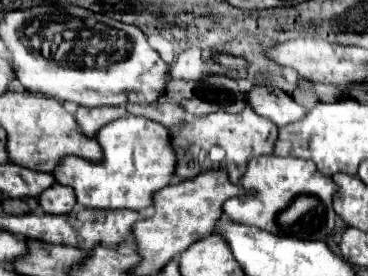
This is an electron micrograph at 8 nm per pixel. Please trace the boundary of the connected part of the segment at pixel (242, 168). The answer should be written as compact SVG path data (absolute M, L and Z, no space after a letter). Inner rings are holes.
M244 108L240 114L226 114L226 112L216 112L208 114L196 122L188 122L182 126L180 132L172 132L172 142L178 152L178 166L176 166L176 178L178 180L188 180L198 176L204 170L216 170L224 168L230 174L230 180L234 184L240 184L240 178L246 172L246 166L252 158L258 156L270 156L274 154L274 144L278 138L278 126L268 120L258 116L252 108ZM214 146L224 148L226 156L220 162L210 160L210 150Z

